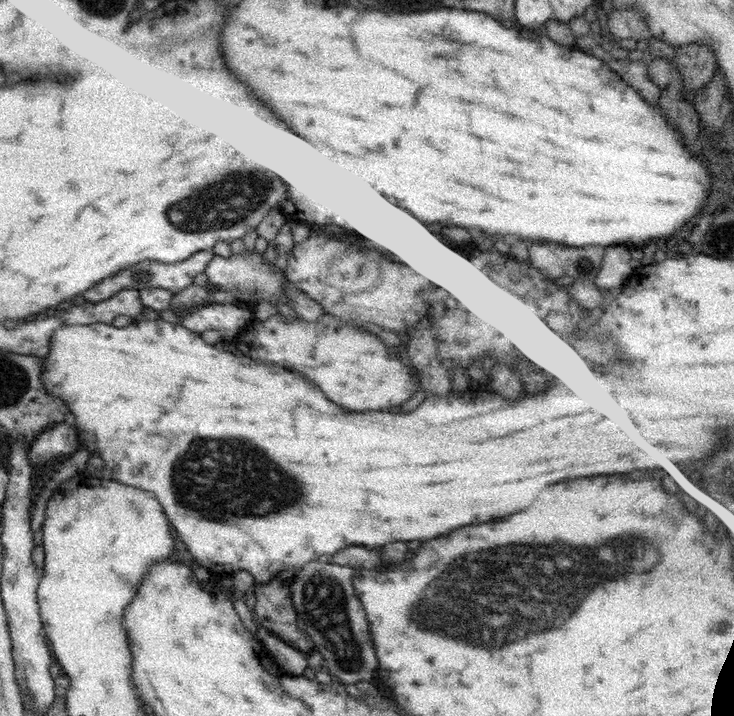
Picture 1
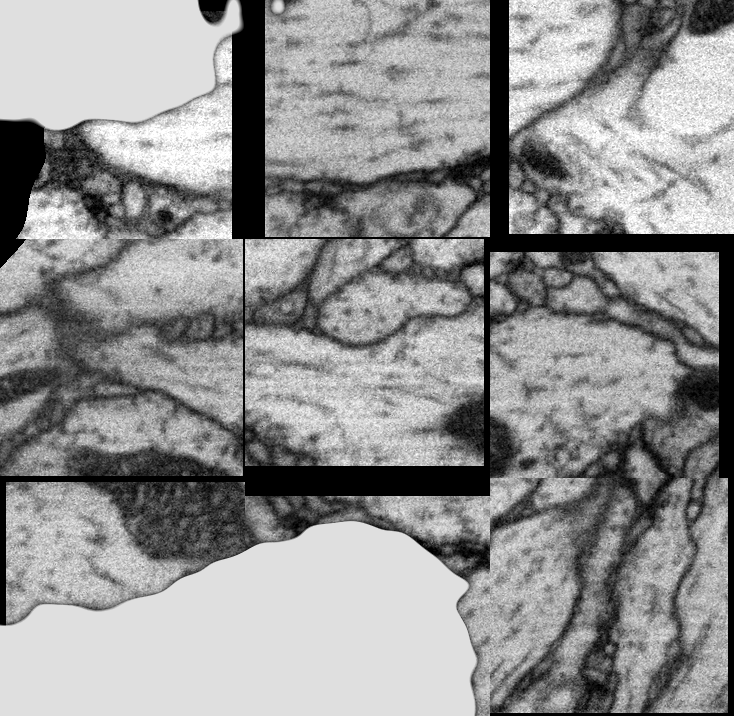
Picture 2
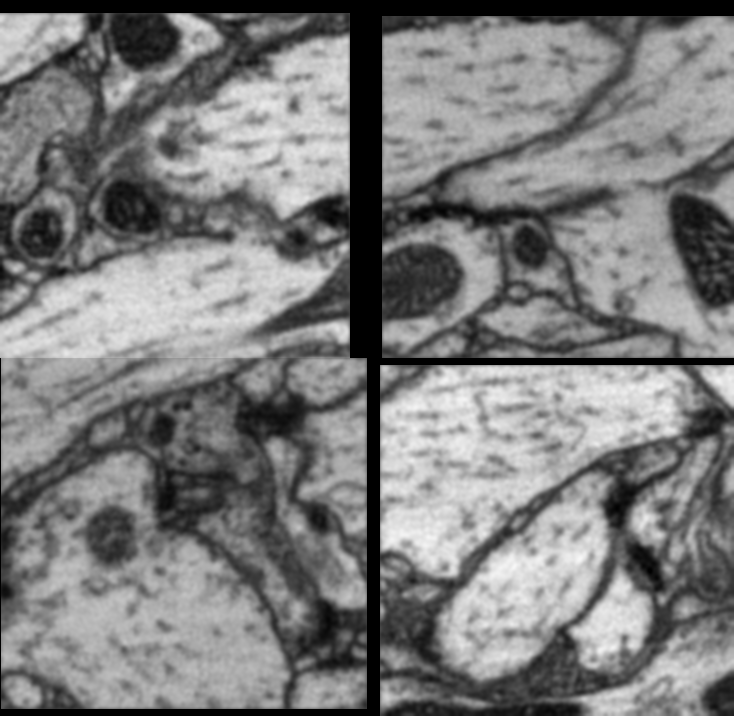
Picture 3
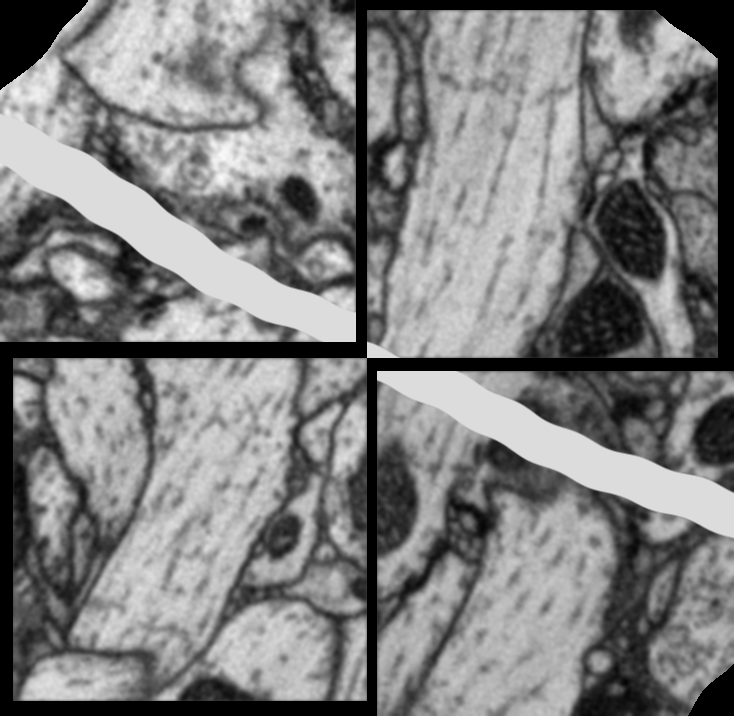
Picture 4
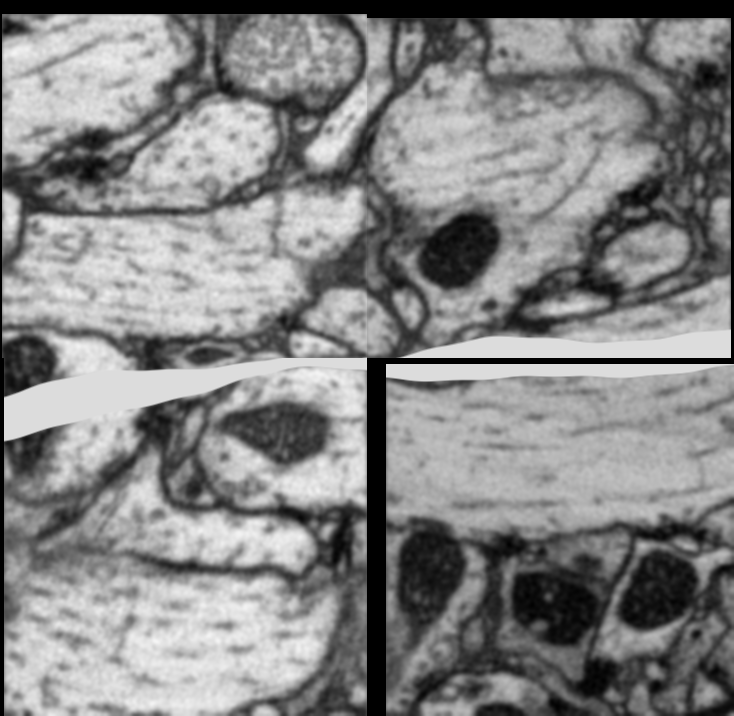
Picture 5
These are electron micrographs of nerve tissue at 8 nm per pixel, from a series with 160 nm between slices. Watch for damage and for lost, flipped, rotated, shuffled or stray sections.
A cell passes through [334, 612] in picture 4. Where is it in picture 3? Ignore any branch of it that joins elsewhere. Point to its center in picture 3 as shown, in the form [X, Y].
[528, 251]

